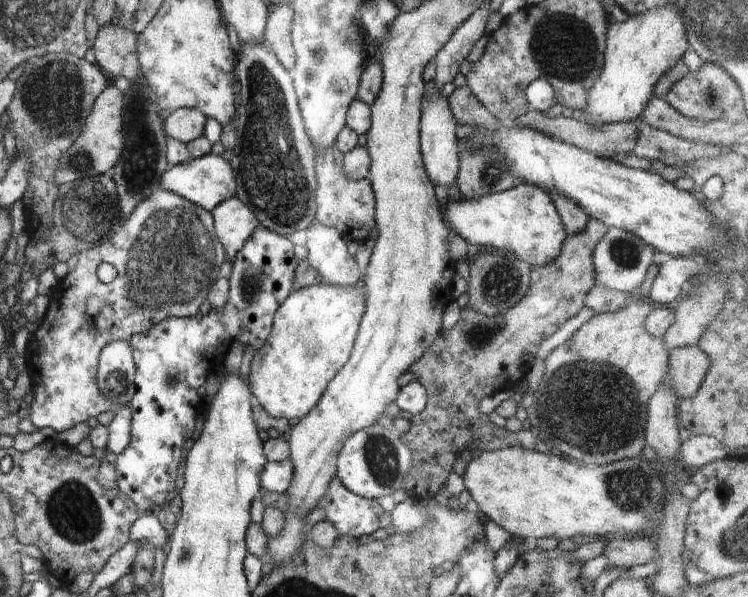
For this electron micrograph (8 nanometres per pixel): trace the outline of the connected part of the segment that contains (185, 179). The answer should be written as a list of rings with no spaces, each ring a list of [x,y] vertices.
[[[210,153],[206,156],[190,159],[184,164],[169,166],[159,177],[159,188],[175,192],[194,204],[212,212],[221,202],[233,197],[236,192],[235,176],[230,161],[222,155]]]

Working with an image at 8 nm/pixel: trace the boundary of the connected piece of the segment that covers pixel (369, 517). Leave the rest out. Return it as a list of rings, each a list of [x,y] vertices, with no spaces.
[[[337,476],[330,481],[327,493],[322,497],[322,500],[319,500],[318,507],[325,508],[326,519],[338,529],[340,535],[348,535],[354,539],[372,535],[378,528],[390,528],[392,525],[390,512],[383,509],[377,500],[367,499],[350,492]]]

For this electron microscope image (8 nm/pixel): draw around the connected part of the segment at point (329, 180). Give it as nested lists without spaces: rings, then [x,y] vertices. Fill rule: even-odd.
[[[336,143],[315,150],[315,177],[317,178],[315,221],[337,228],[342,236],[360,242],[373,236],[376,231],[375,194],[368,178],[353,179],[343,165],[343,153],[338,152]]]

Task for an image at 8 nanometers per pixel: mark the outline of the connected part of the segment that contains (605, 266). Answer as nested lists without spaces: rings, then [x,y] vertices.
[[[609,227],[608,232],[598,241],[593,250],[596,282],[615,291],[627,293],[636,291],[652,265],[652,256],[654,256],[654,248],[647,245],[641,238],[627,230]]]

